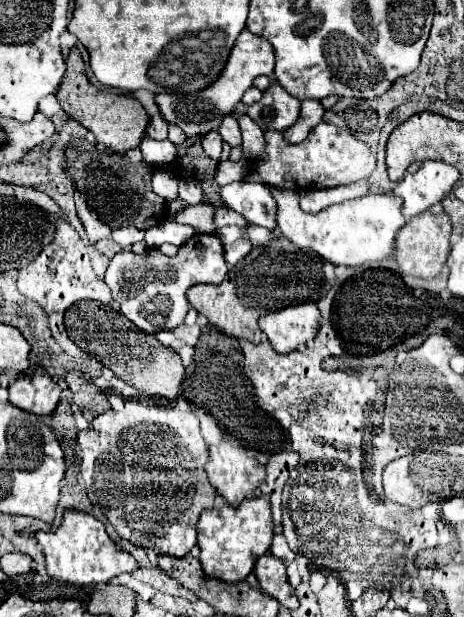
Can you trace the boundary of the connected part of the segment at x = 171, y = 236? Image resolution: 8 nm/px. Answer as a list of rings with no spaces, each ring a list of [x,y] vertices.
[[[164,221],[152,229],[146,231],[146,245],[148,247],[160,247],[162,243],[172,243],[176,247],[180,247],[184,241],[192,239],[196,231],[192,227],[182,227],[178,223],[172,223],[172,221]]]

